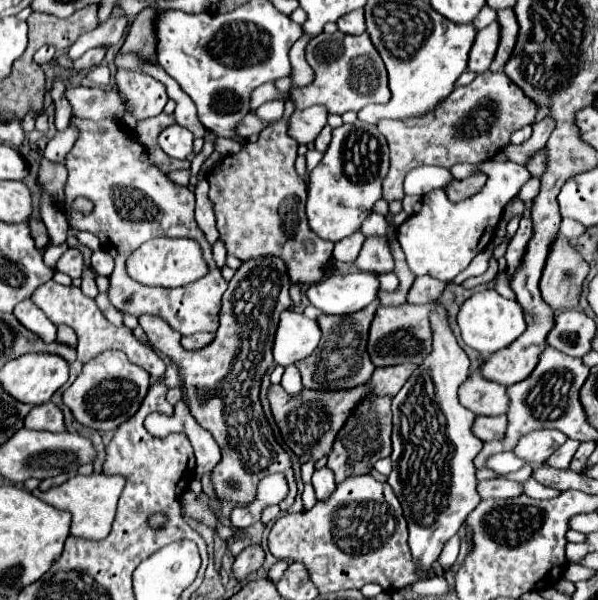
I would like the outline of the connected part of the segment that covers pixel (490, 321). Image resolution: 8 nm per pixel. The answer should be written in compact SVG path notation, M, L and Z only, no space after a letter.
M487 289L487 291L475 293L473 297L469 297L461 305L461 309L459 309L457 323L461 327L463 341L469 347L477 349L483 357L489 357L491 353L509 347L525 331L525 327L527 327L523 307L515 299L501 297L495 289Z

